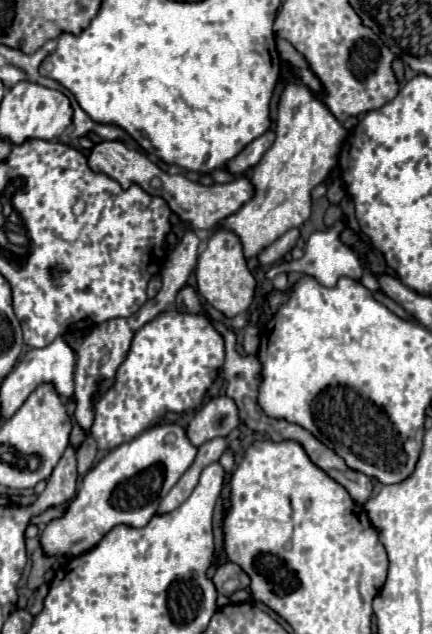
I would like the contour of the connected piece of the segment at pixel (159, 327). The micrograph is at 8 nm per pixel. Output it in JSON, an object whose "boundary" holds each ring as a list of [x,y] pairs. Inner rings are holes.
{"boundary":[[[176,308],[164,310],[160,316],[144,324],[132,338],[130,350],[114,374],[114,382],[106,388],[98,400],[94,402],[94,424],[90,428],[90,436],[96,440],[100,450],[112,450],[120,446],[124,440],[134,440],[150,426],[162,422],[164,414],[192,414],[202,406],[206,390],[212,386],[224,364],[224,338],[216,332],[212,320],[204,314],[186,314]]]}

